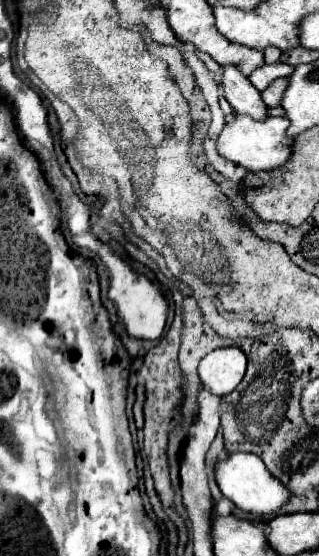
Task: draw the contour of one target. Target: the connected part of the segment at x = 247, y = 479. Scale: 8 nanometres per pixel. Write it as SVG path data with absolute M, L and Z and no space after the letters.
M230 452L226 456L220 456L214 464L214 476L216 476L216 484L220 492L228 500L232 500L240 510L252 512L258 516L276 512L290 496L290 492L282 486L282 482L272 478L272 474L268 474L262 458L250 452Z

